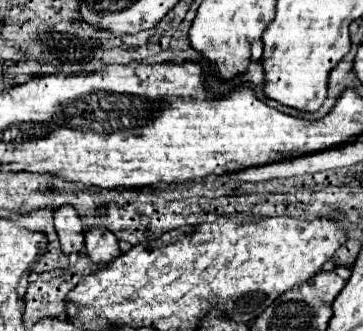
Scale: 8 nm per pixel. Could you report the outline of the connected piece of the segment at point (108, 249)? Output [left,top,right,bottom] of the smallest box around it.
[85,229,121,265]

